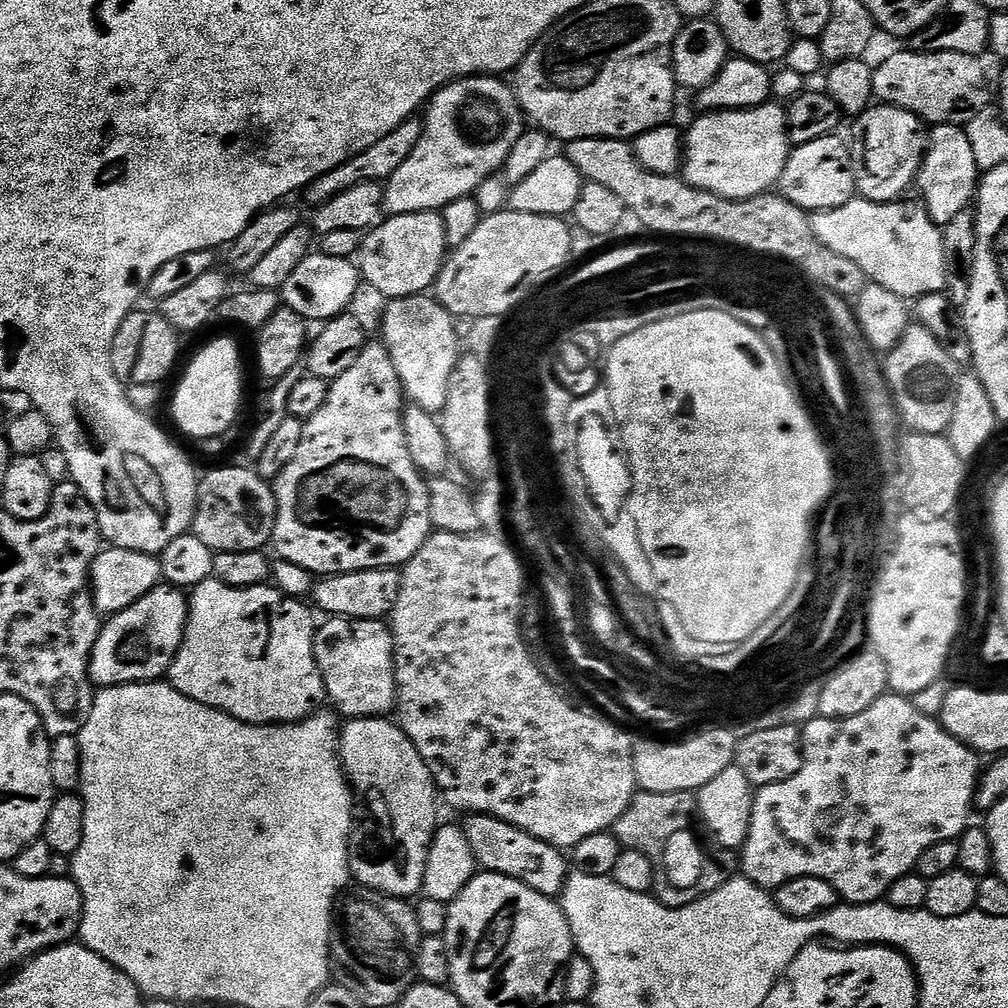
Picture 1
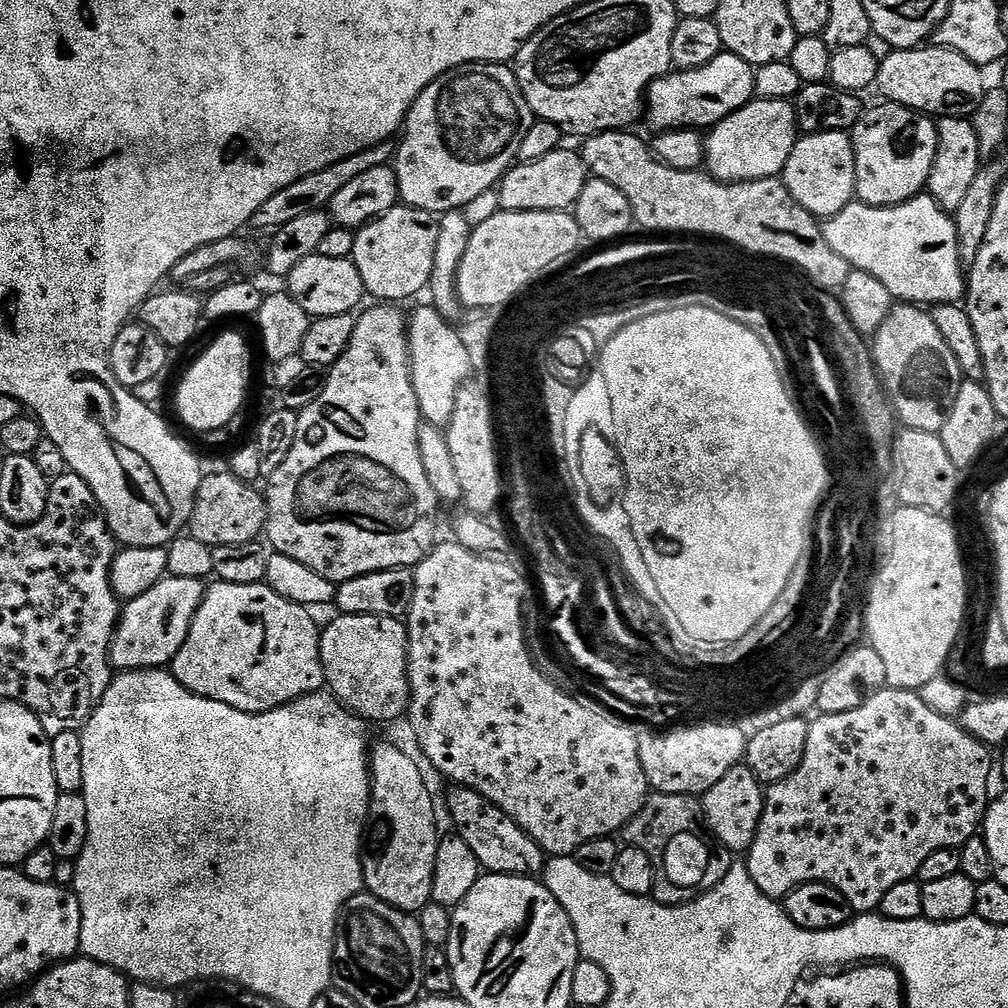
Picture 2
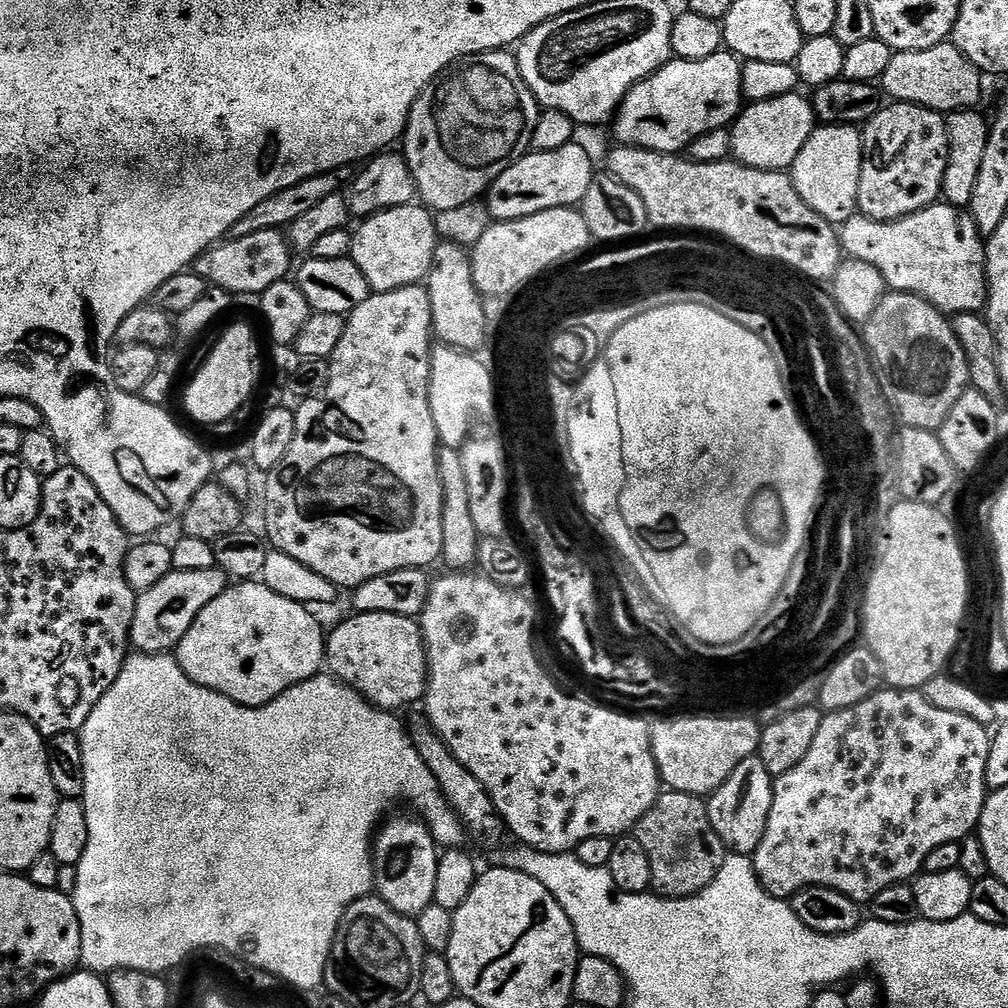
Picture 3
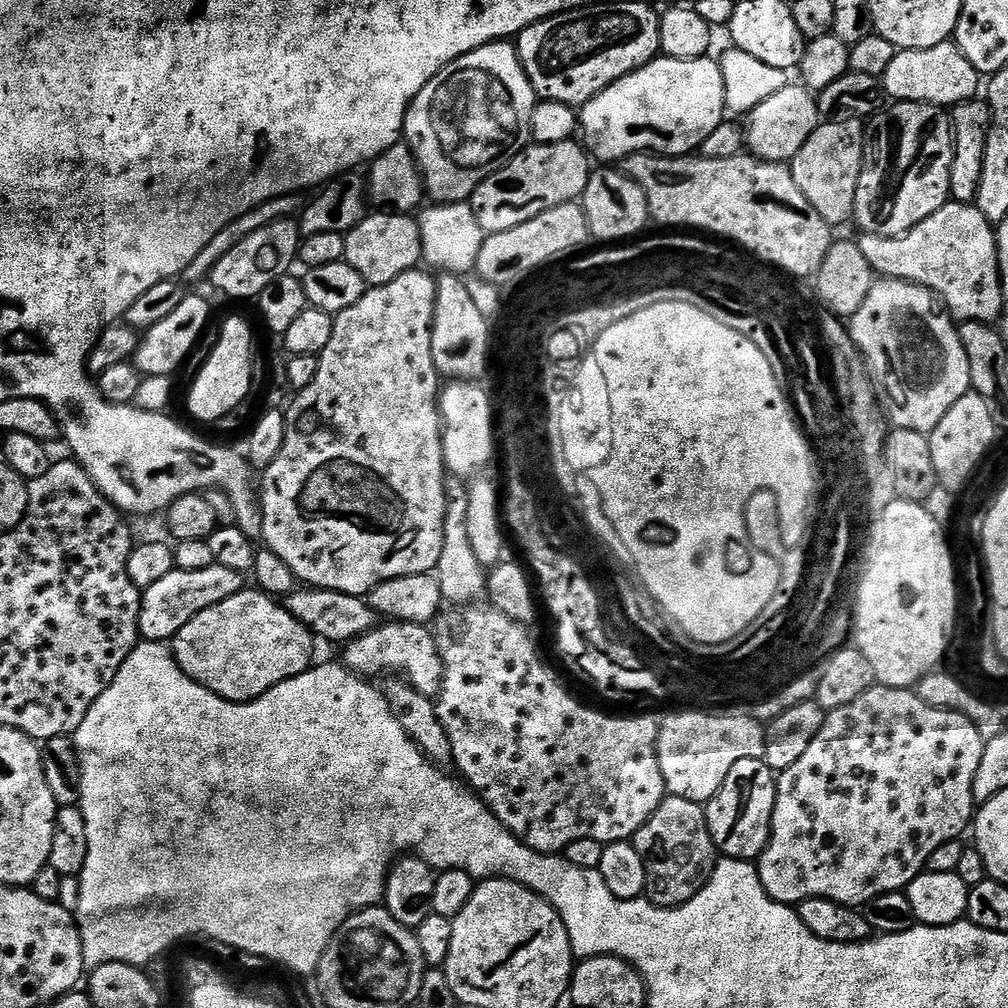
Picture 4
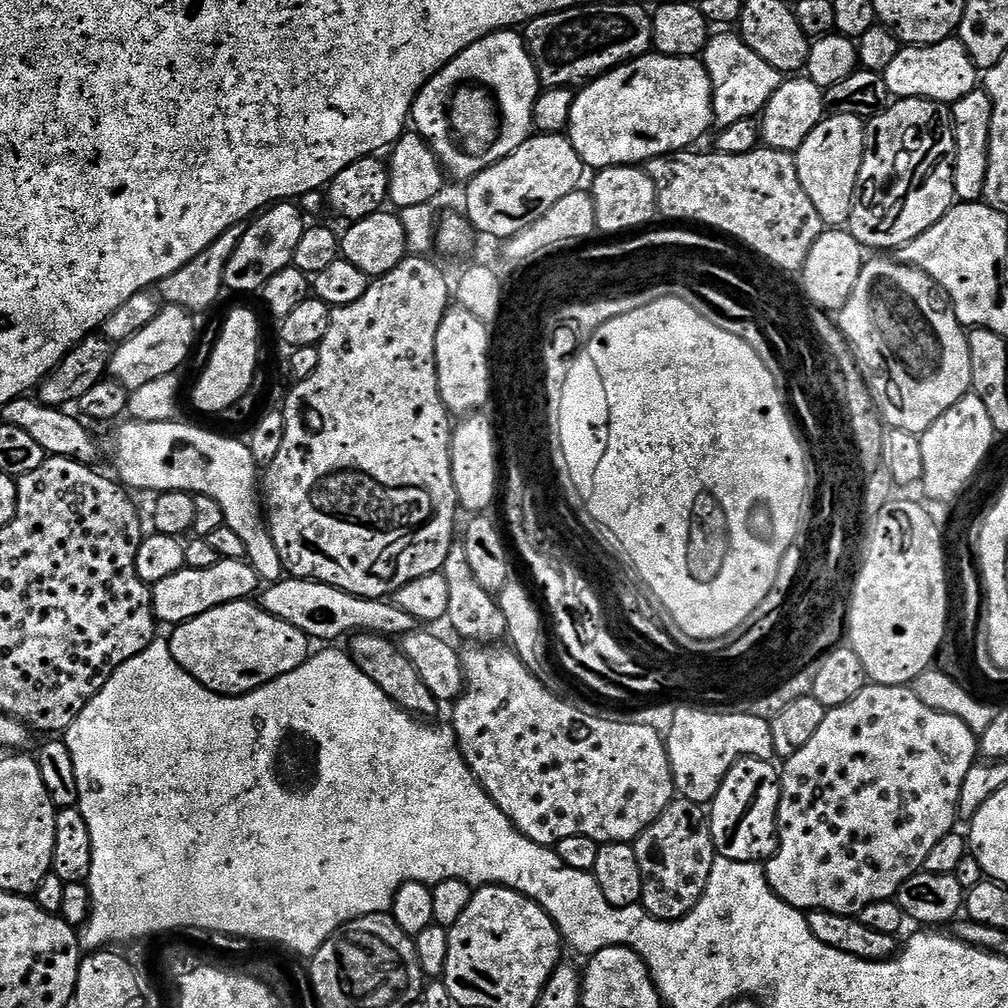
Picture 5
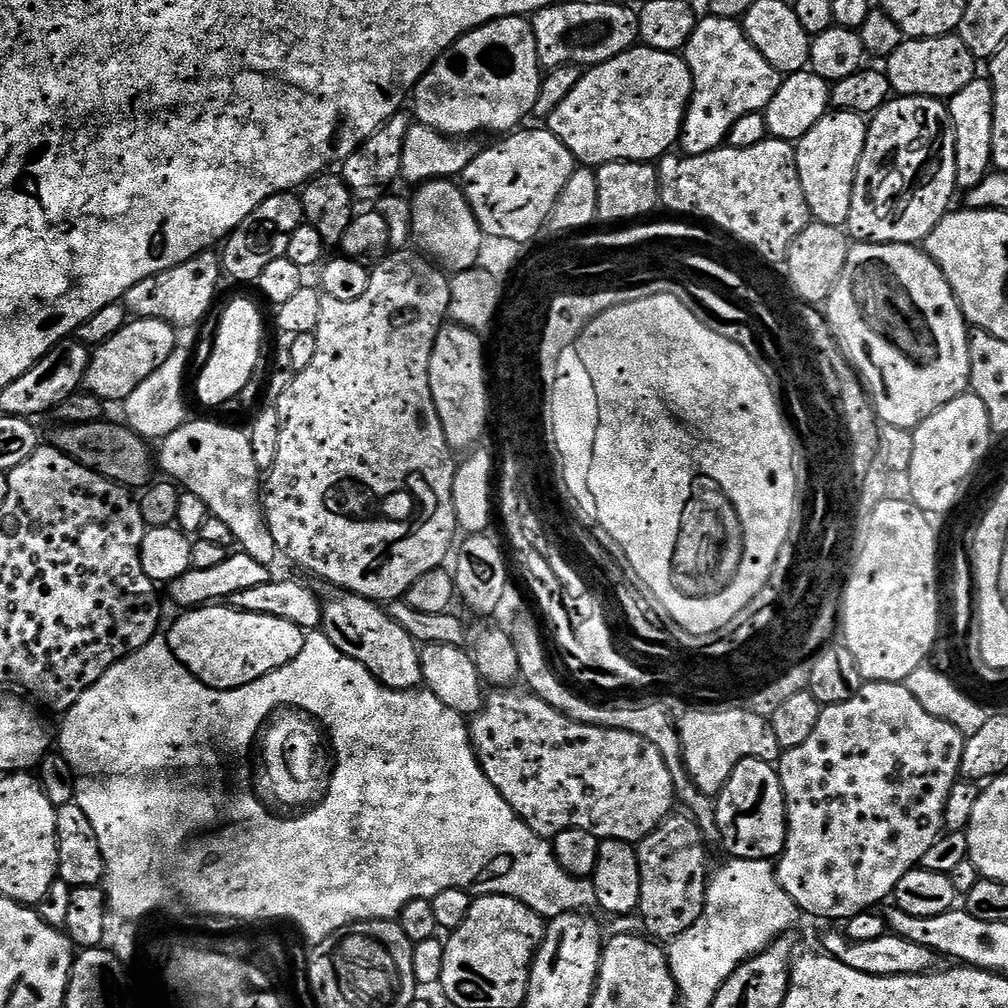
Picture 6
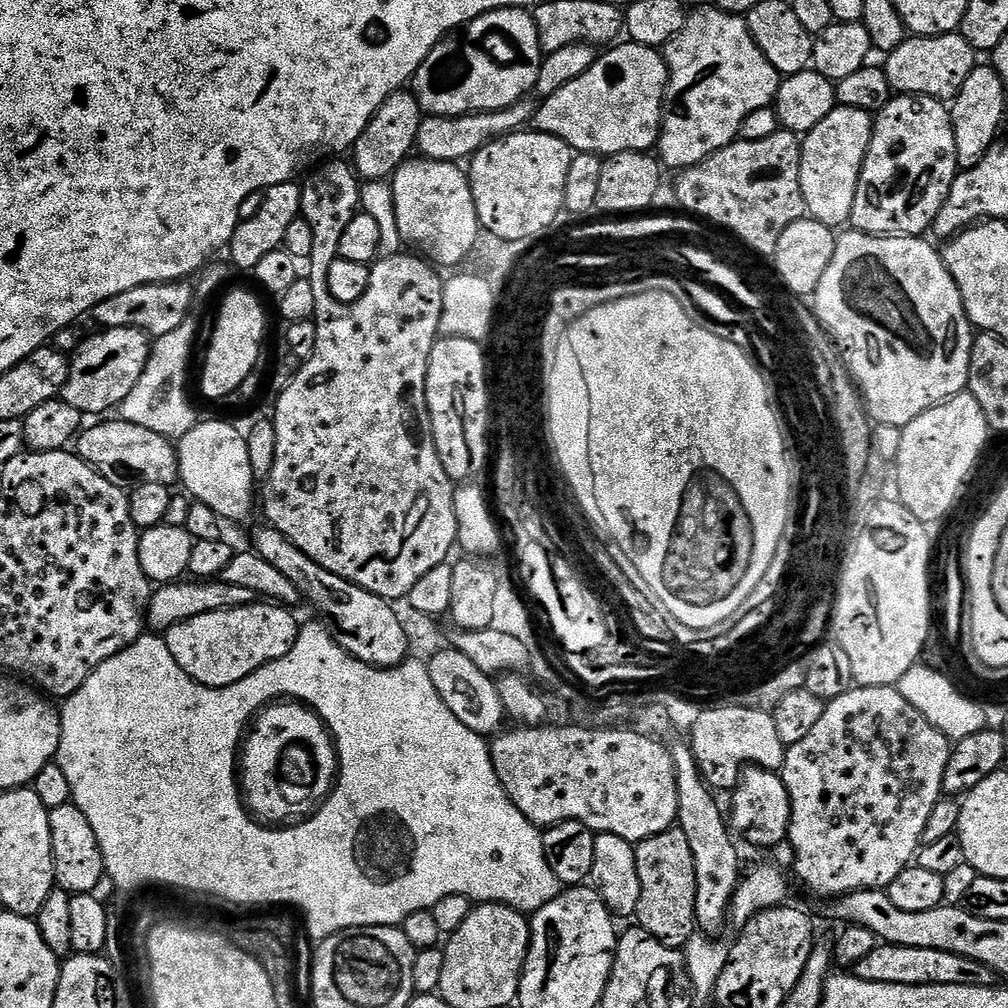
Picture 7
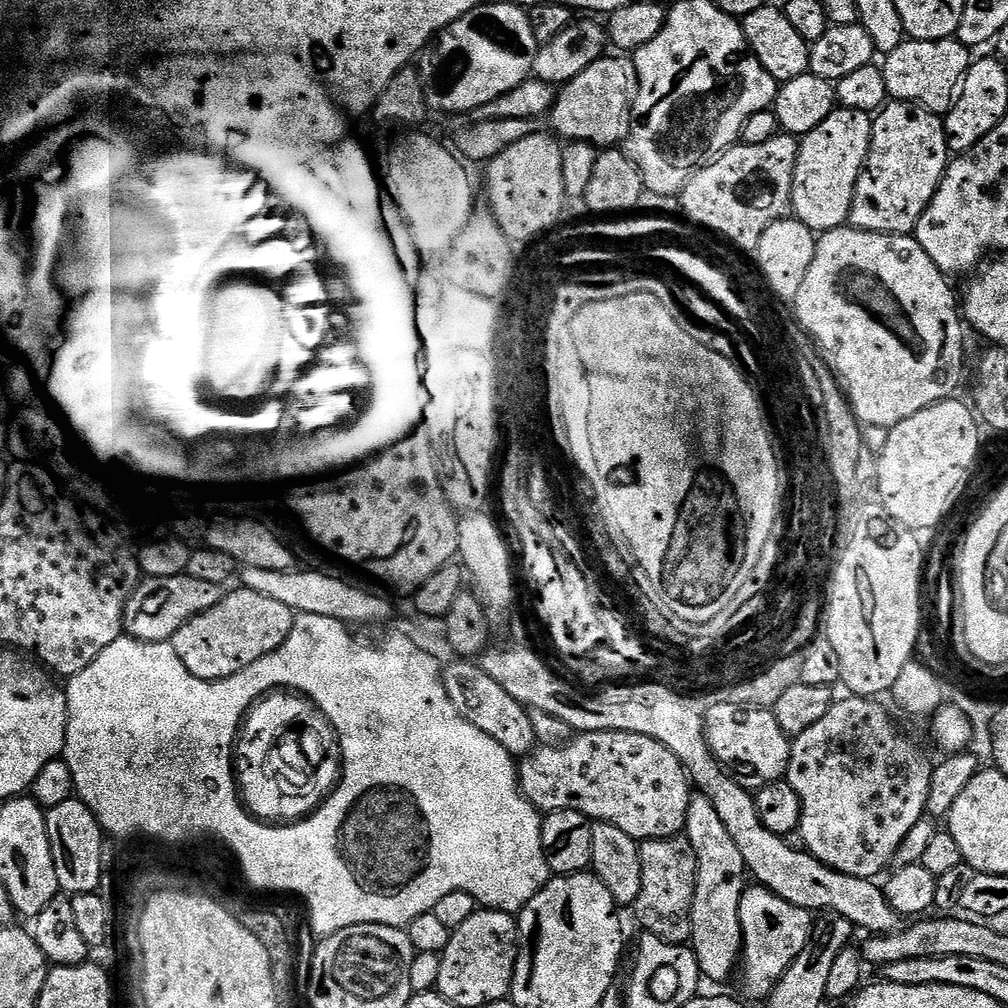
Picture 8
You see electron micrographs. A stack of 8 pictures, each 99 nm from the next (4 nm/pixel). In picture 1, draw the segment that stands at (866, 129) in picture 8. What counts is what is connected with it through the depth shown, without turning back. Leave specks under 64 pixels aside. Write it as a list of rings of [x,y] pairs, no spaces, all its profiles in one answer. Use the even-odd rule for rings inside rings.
[[[839,135],[818,138],[818,142],[797,144],[788,153],[786,170],[782,170],[779,191],[794,206],[805,212],[825,212],[838,206],[846,206],[857,195],[856,169],[857,161],[854,152],[840,141]]]

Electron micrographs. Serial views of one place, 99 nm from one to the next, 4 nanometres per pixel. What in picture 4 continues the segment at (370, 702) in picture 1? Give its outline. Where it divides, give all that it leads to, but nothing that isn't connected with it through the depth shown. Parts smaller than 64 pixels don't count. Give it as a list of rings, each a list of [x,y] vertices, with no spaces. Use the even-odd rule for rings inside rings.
[[[401,620],[384,622],[370,629],[366,634],[355,636],[354,639],[347,641],[343,648],[342,663],[344,667],[361,678],[399,674],[416,687],[423,696],[435,698],[440,694],[444,677],[444,663],[431,627]],[[383,672],[388,673],[383,674]]]

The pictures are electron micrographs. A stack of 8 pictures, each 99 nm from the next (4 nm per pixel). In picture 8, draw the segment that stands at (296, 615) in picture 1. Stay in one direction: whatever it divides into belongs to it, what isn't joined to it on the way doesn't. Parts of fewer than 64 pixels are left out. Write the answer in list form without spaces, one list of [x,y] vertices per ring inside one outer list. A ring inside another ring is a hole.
[[[243,586],[237,592],[229,591],[210,610],[198,614],[174,633],[170,647],[181,667],[199,682],[225,680],[258,662],[266,654],[278,650],[292,629],[294,614],[282,602],[254,594]]]

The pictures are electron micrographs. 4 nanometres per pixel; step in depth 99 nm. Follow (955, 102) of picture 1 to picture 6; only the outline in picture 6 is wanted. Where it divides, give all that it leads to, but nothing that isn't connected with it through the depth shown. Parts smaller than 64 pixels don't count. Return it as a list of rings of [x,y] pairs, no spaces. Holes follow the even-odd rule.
[[[959,35],[939,36],[929,40],[905,39],[903,44],[894,50],[894,54],[887,57],[886,71],[888,81],[892,84],[896,96],[935,96],[937,98],[951,98],[962,90],[977,75],[976,57],[966,50],[966,42],[962,42]]]

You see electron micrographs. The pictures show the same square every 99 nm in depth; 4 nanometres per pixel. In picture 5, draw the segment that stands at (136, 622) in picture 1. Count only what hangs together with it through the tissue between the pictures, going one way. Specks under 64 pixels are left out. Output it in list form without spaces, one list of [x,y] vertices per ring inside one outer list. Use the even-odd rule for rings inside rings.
[[[221,559],[214,566],[206,566],[206,570],[194,570],[186,566],[178,574],[170,574],[170,578],[162,578],[162,582],[151,585],[152,608],[161,625],[184,624],[190,618],[198,618],[198,614],[206,614],[206,610],[255,597],[258,592],[256,584],[257,574],[247,559]]]

